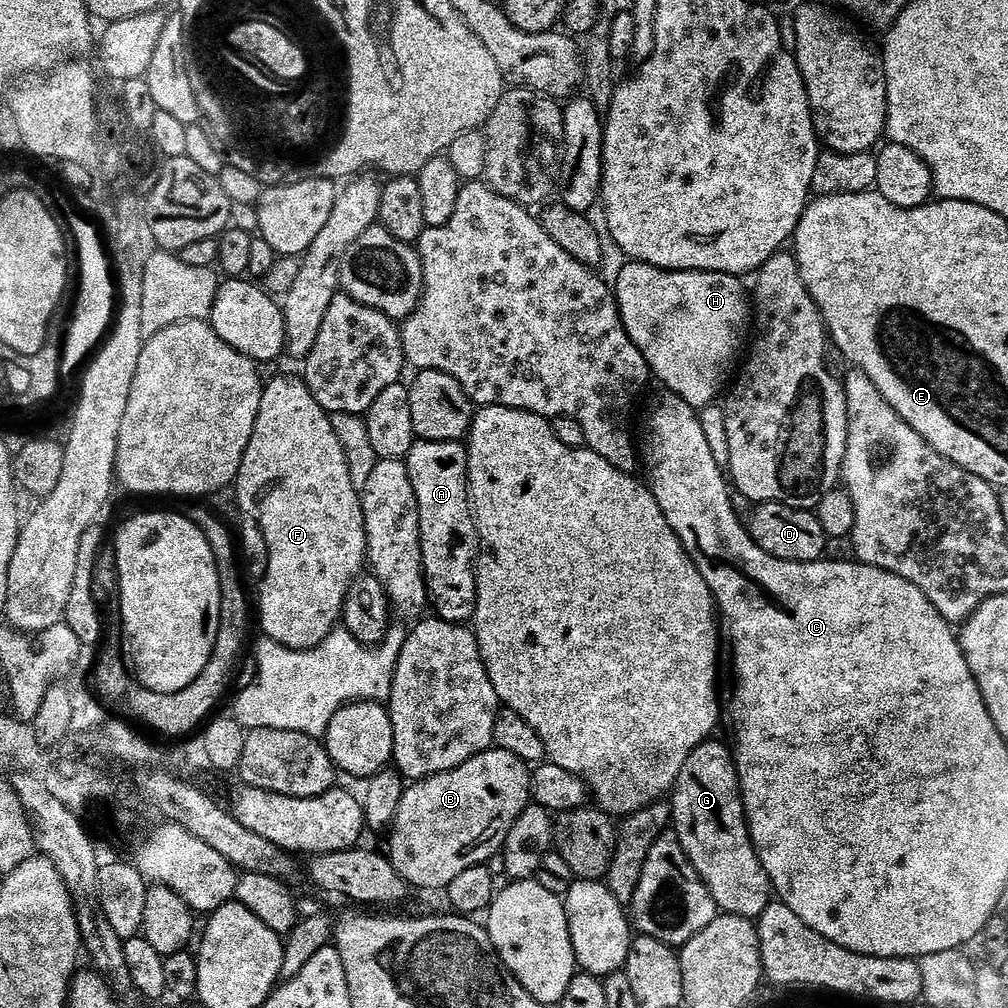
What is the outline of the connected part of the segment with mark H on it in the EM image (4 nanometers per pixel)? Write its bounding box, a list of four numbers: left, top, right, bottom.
[614,260,754,408]

